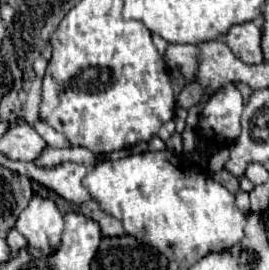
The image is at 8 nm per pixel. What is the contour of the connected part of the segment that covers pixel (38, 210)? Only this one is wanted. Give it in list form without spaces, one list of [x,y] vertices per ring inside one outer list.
[[[33,195],[29,205],[21,211],[17,219],[17,231],[25,235],[27,243],[41,253],[55,249],[63,233],[63,215],[57,205],[47,199]]]

